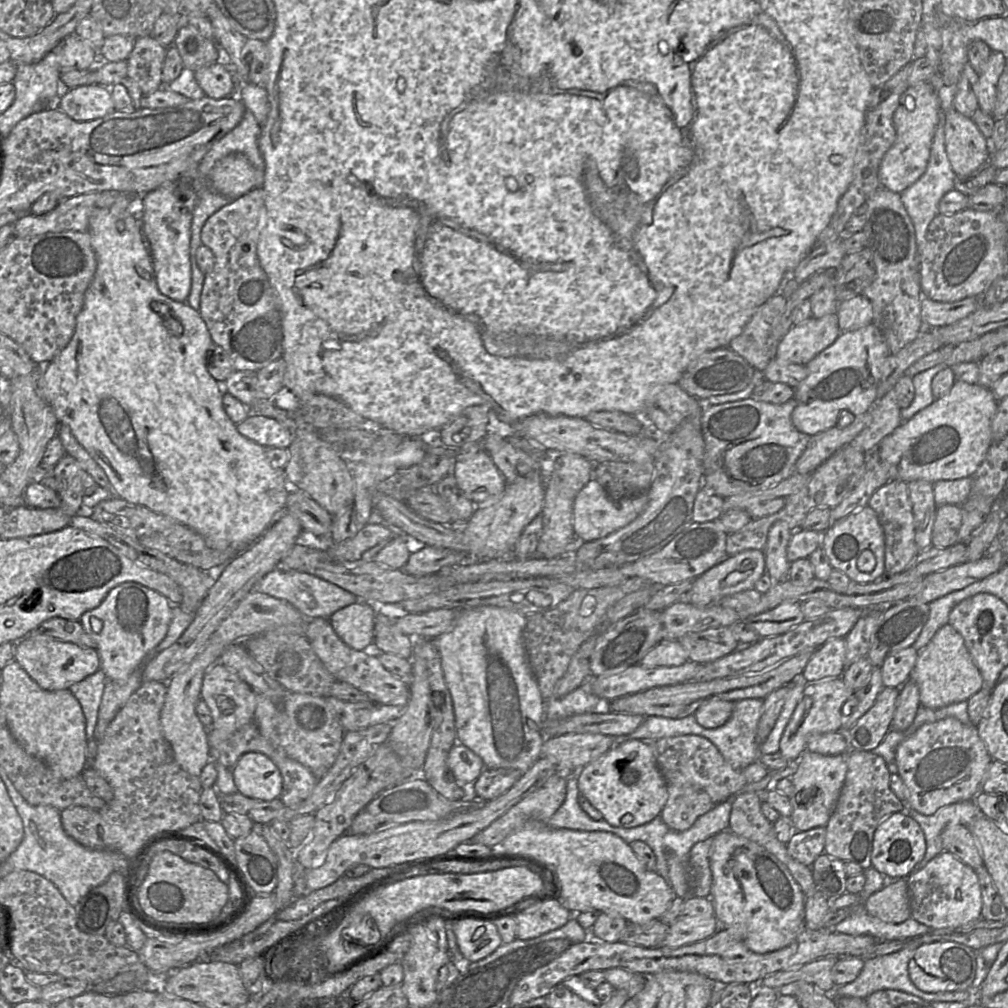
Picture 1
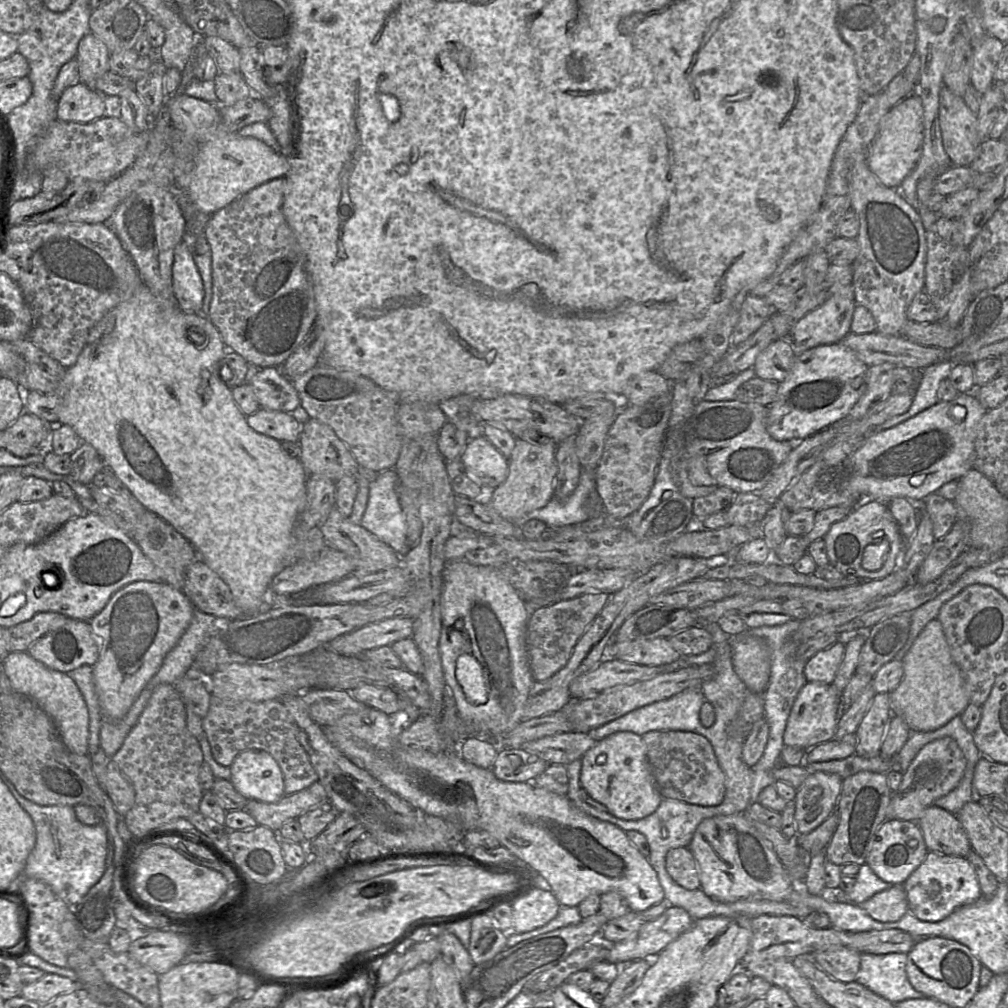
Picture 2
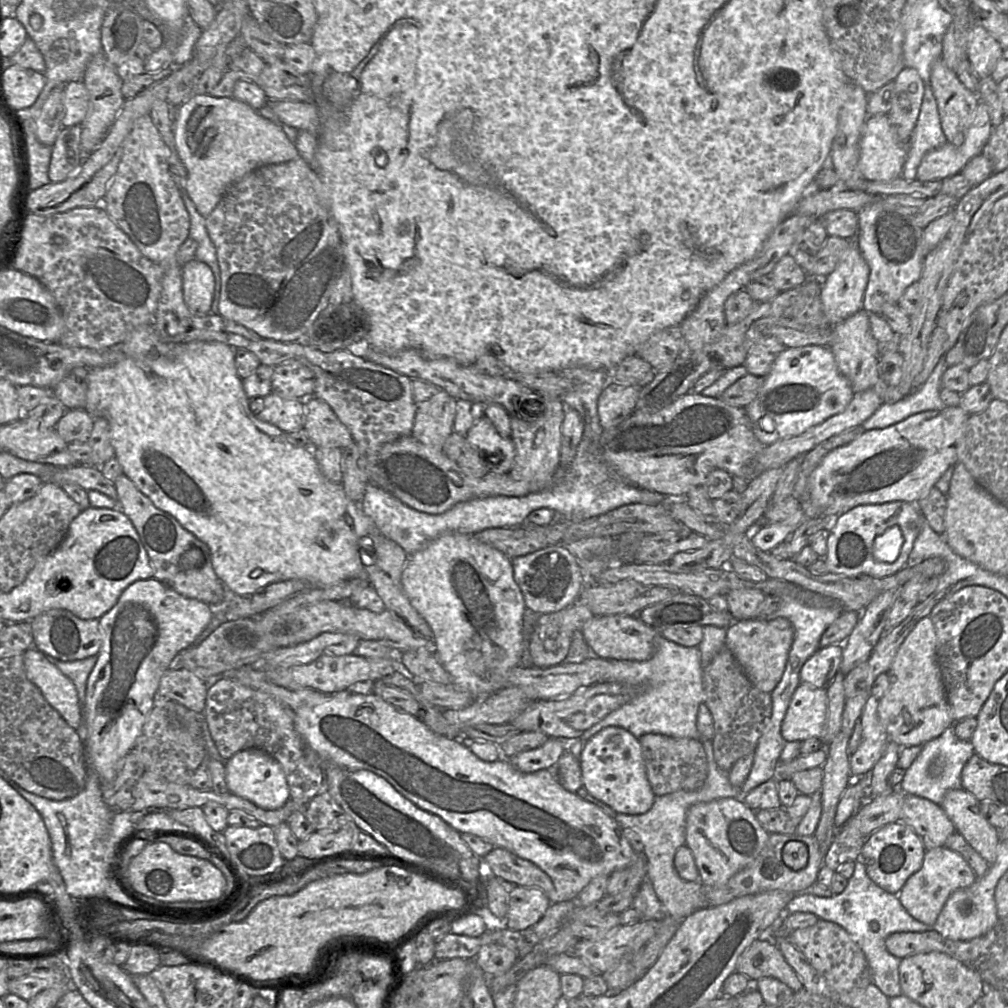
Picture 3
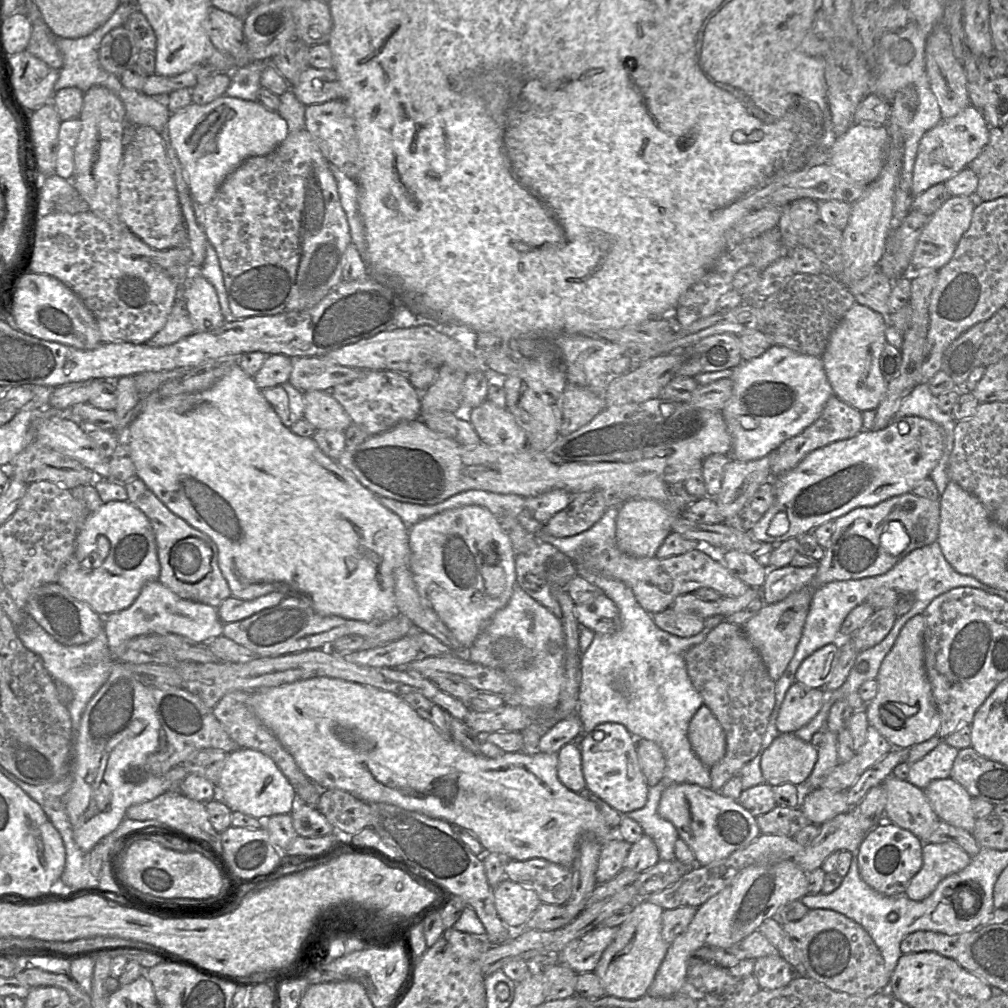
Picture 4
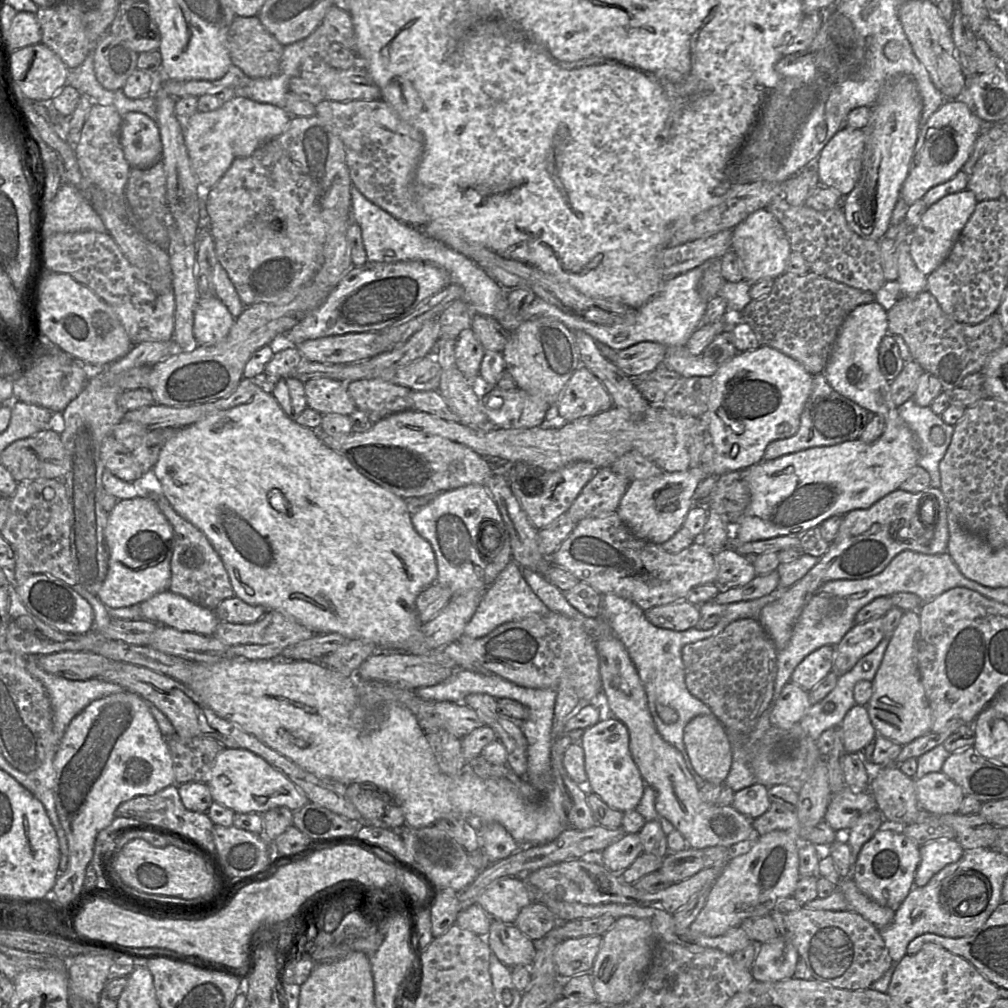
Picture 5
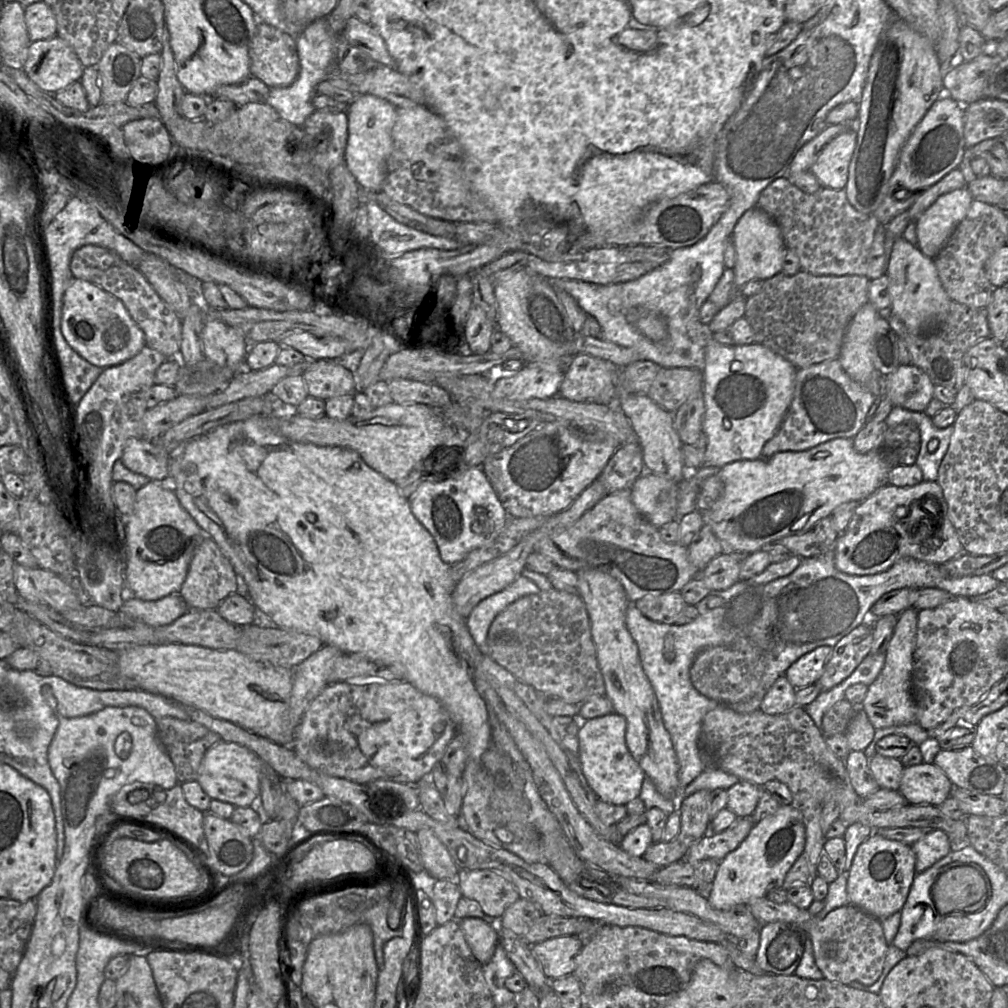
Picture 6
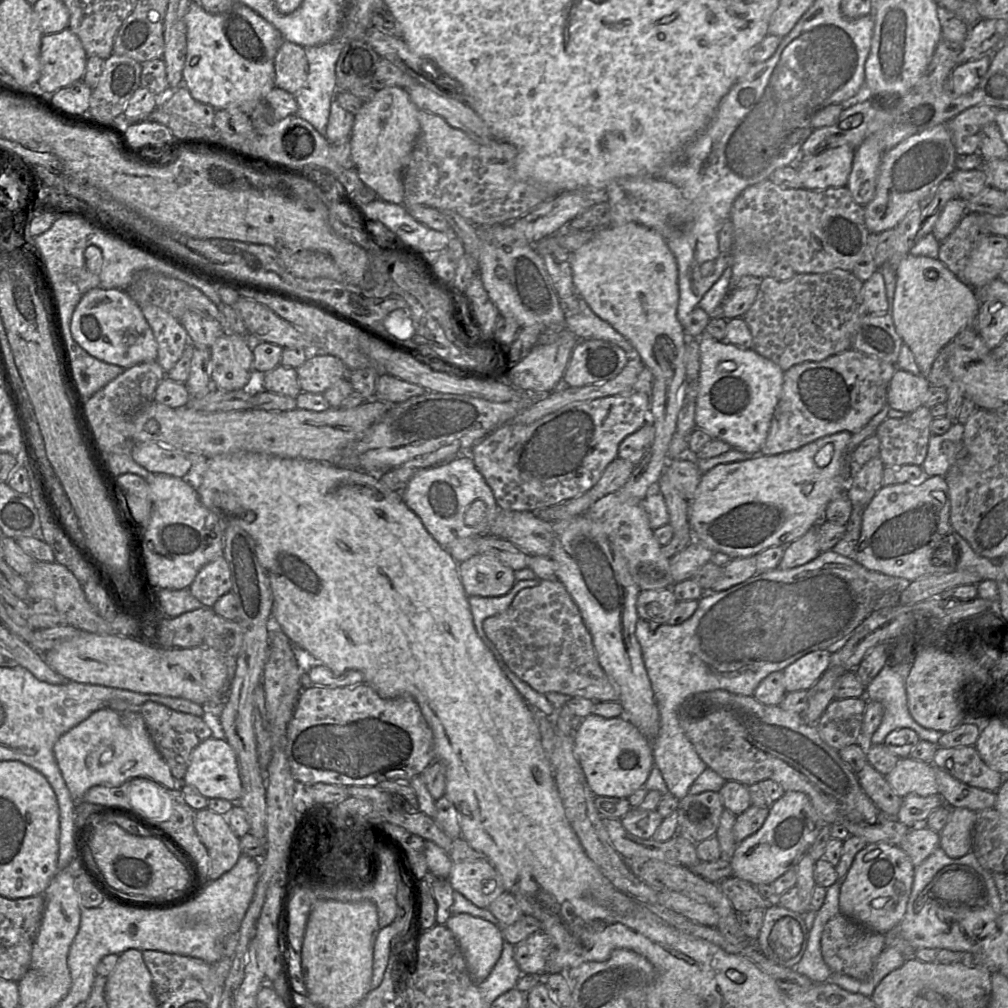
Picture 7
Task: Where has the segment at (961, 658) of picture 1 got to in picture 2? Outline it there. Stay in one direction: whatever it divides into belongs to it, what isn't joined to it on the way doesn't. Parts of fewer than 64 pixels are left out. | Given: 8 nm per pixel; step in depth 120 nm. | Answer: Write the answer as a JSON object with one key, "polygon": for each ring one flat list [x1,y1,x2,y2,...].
{"polygon":[[939,620,930,621,923,628,903,657,902,664,904,676,890,693,890,708,892,715,904,719,911,732,934,731,961,715,969,705,964,677,951,655]]}

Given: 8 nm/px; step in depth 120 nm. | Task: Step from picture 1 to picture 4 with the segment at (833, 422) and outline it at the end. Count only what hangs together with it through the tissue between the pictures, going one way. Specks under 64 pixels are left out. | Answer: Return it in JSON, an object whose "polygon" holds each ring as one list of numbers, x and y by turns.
{"polygon":[[773,345,759,357,742,361,730,378,733,391,720,411,732,439,730,459,752,461,769,455,784,441,800,434,820,416,826,402,834,394,827,379,822,357,798,353,785,346]]}

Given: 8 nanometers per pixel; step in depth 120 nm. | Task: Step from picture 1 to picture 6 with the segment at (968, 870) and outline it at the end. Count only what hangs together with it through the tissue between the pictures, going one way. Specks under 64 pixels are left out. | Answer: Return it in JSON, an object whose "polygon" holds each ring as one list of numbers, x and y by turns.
{"polygon":[[927,830,911,848,915,855,916,873,925,871,951,851,949,837,941,830]]}

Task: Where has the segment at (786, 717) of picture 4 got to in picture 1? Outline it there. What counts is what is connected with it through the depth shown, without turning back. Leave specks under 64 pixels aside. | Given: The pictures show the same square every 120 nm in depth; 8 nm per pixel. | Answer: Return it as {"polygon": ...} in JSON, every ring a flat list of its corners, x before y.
{"polygon":[[842,677,806,684,803,696,796,706,780,740,779,752,782,756,788,761,799,760,802,753,807,751,807,740,810,735,842,731,842,708,853,692,852,689,847,687]]}

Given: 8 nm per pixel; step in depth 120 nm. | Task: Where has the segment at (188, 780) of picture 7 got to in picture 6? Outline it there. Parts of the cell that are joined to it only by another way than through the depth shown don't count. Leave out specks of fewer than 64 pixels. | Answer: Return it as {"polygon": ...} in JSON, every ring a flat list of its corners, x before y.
{"polygon":[[220,739,205,753,196,780,211,799,228,802,235,807,252,807,261,812,260,773,262,764,260,757,249,748]]}

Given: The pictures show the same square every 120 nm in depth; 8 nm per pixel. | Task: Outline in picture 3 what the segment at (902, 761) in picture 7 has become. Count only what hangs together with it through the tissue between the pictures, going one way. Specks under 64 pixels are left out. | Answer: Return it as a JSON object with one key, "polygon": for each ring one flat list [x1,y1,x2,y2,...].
{"polygon":[[963,788,946,792,940,806,957,832,989,863,993,864,999,844,998,829,984,817,980,801]]}

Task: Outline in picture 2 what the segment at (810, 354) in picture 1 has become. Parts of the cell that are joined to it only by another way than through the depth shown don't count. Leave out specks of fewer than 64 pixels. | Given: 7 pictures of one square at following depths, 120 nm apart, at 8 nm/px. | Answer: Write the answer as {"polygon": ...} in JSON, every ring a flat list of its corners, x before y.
{"polygon":[[853,285,836,290,792,328,789,341,795,353,839,342,849,332,856,306]]}

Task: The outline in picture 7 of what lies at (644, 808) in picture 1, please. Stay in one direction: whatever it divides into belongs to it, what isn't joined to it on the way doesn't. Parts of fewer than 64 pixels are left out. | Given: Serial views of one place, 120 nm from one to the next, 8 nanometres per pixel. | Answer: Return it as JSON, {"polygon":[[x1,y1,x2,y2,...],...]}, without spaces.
{"polygon":[[590,713,574,733,574,753,595,796,628,798,644,786,652,767,652,743,624,715,610,719]]}

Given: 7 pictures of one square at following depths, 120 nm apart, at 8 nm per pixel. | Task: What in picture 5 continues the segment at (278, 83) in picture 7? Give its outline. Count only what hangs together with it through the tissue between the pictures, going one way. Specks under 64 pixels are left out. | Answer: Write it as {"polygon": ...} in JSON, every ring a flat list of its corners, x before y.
{"polygon":[[257,16,234,18,227,35,227,47,232,66,249,78,268,78,279,71,284,46,268,32]]}

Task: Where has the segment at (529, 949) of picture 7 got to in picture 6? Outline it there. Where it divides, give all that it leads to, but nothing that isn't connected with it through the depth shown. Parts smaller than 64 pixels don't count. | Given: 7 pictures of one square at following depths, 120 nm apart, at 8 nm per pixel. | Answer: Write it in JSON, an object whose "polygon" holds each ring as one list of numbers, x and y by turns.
{"polygon":[[561,936,531,946,532,954,549,980,573,974,575,959,584,947,576,936]]}

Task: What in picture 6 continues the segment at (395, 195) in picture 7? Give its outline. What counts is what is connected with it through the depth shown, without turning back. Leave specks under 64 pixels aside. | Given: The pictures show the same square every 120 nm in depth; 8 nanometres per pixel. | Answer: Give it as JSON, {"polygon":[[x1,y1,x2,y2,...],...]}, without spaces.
{"polygon":[[373,95,359,96,346,109,348,141,345,163,358,185,366,190,381,192,387,175,386,162,393,147,392,129,396,121,396,106]]}

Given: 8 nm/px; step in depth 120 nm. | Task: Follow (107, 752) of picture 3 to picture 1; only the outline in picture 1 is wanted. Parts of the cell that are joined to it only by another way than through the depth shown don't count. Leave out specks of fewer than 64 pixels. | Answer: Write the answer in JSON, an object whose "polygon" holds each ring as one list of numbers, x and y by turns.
{"polygon":[[125,582,111,589,97,607,81,616,79,622,96,645,100,669,107,680,125,681,143,664,166,636,173,606,157,591,136,582]]}

